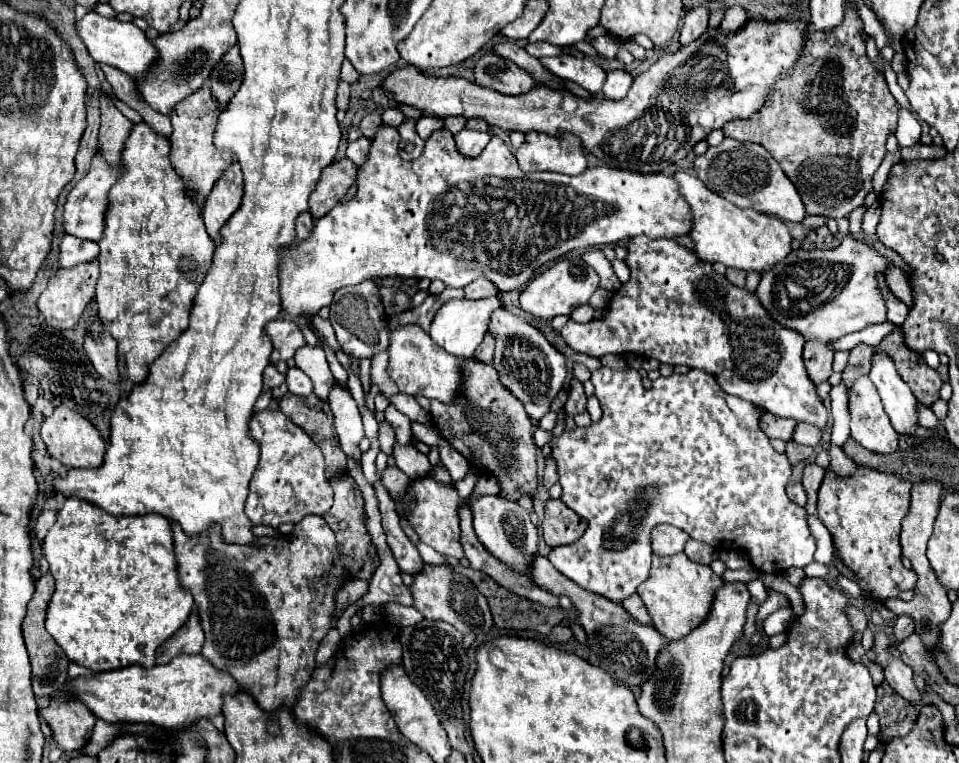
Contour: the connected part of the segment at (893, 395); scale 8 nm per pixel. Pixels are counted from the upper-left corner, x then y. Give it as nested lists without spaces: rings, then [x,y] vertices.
[[[876,348],[876,352],[872,354],[870,380],[878,388],[884,410],[890,416],[890,422],[896,432],[914,434],[918,426],[916,398],[910,392],[908,384],[900,378],[892,358],[882,348]]]

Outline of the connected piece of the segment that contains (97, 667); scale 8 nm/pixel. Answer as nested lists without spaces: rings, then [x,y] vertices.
[[[68,498],[66,504],[62,506],[62,510],[58,512],[56,524],[46,534],[42,548],[44,548],[44,556],[50,564],[50,574],[56,580],[56,590],[54,590],[54,596],[52,596],[52,600],[48,604],[48,612],[46,612],[46,630],[58,642],[58,646],[64,650],[64,654],[72,662],[76,662],[80,666],[86,666],[92,672],[110,672],[110,670],[130,666],[134,662],[140,662],[140,666],[156,666],[156,650],[186,622],[186,618],[190,616],[190,610],[194,606],[192,594],[186,588],[182,588],[180,578],[178,578],[178,562],[174,558],[174,536],[172,536],[170,522],[160,514],[112,516],[92,502],[86,502],[86,500],[80,500],[80,498]]]

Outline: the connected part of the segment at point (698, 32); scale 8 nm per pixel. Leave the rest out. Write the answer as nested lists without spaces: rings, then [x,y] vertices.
[[[692,8],[684,16],[684,26],[680,30],[680,44],[700,38],[708,28],[708,8]]]

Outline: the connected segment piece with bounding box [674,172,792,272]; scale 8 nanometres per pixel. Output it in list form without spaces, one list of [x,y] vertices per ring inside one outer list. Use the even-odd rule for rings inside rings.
[[[676,172],[674,178],[678,180],[680,194],[690,206],[690,214],[692,214],[690,238],[694,242],[694,252],[698,258],[708,262],[722,262],[730,268],[740,268],[746,272],[748,270],[762,272],[788,256],[792,236],[782,220],[760,214],[752,208],[742,210],[734,206],[726,198],[710,192],[700,178],[688,172]]]

